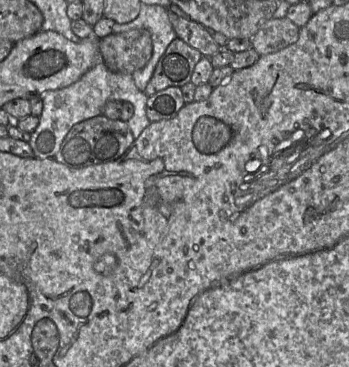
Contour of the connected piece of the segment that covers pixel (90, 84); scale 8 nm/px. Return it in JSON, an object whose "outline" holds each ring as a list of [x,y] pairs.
{"outline":[[[103,61],[97,62],[71,85],[45,91],[39,96],[43,102],[43,110],[39,116],[39,124],[31,133],[29,141],[36,158],[53,158],[69,130],[81,121],[102,114],[103,107],[108,101],[128,101],[133,105],[134,113],[127,124],[134,139],[150,124],[146,115],[148,96],[136,87],[131,74],[113,72]]]}

